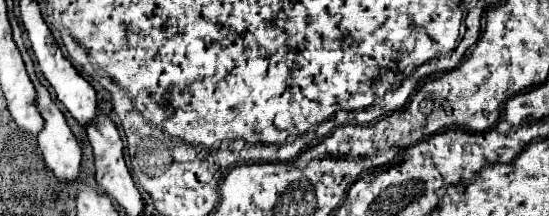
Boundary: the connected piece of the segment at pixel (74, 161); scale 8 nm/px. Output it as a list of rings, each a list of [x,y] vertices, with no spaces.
[[[20,43],[18,49],[20,49],[22,55],[26,55],[26,57],[22,57],[24,63],[30,63],[30,65],[26,65],[26,69],[28,69],[28,75],[30,75],[30,79],[32,79],[34,87],[36,87],[36,107],[38,107],[42,119],[44,119],[44,127],[42,127],[42,131],[38,133],[40,151],[42,151],[42,155],[44,155],[48,167],[54,171],[54,175],[56,175],[60,181],[68,181],[68,185],[70,185],[72,181],[78,179],[78,173],[80,173],[80,159],[82,159],[80,145],[78,145],[78,141],[74,139],[74,135],[72,135],[72,131],[70,131],[70,127],[68,127],[68,123],[66,123],[66,117],[62,115],[62,111],[60,111],[60,109],[56,107],[56,103],[52,101],[48,89],[38,81],[36,71],[34,71],[34,63],[32,63],[32,57],[28,55],[24,43]]]

